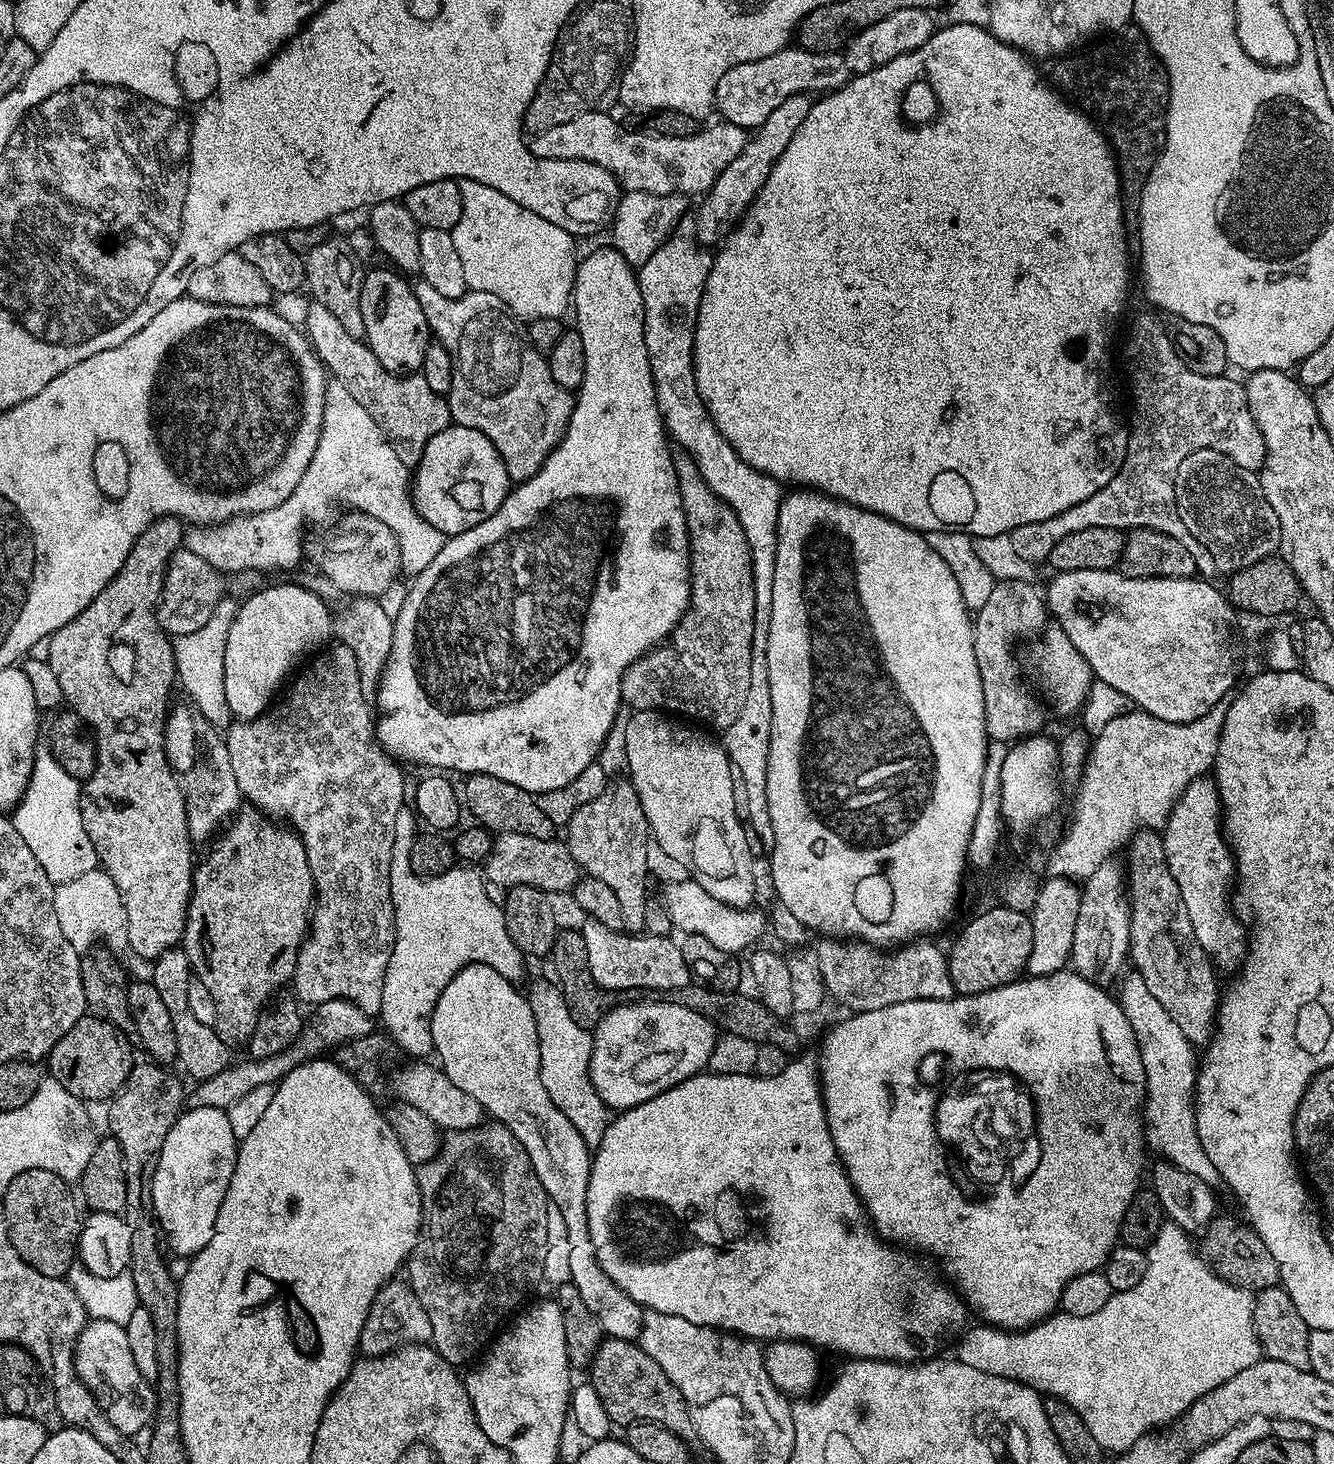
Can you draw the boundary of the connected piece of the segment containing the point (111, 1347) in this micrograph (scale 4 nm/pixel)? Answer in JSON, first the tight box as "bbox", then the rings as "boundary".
{"bbox":[74,1319,156,1438],"boundary":[[[89,1319],[76,1339],[74,1355],[76,1372],[87,1388],[94,1390],[104,1385],[120,1386],[120,1431],[129,1438],[135,1437],[135,1432],[143,1433],[156,1415],[156,1389],[146,1378],[142,1378],[142,1370],[138,1370],[134,1363],[134,1354],[130,1354],[130,1338],[126,1338],[124,1325]]]}

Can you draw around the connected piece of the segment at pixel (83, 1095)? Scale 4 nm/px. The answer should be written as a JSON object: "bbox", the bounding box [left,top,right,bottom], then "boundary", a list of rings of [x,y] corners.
{"bbox":[46,1014,134,1102],"boundary":[[[86,1014],[51,1048],[46,1057],[47,1071],[82,1102],[110,1100],[125,1084],[134,1063],[128,1039],[112,1023]]]}

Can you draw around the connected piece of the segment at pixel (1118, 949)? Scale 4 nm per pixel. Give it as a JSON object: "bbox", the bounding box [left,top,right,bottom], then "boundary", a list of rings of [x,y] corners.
{"bbox":[1070,863,1130,986],"boundary":[[[1112,863],[1099,864],[1094,874],[1083,881],[1070,957],[1071,971],[1101,986],[1111,985],[1111,980],[1115,981],[1125,971],[1130,956],[1130,905],[1126,895],[1126,872],[1121,865],[1119,868]]]}

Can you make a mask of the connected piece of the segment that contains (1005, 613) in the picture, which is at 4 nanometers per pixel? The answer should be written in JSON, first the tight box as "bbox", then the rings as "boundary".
{"bbox":[972,580,1046,742],"boundary":[[[1001,580],[990,590],[990,599],[982,610],[975,613],[972,637],[974,638],[974,654],[978,658],[978,674],[982,678],[982,694],[986,706],[986,730],[989,737],[1005,742],[1019,742],[1041,731],[1044,712],[1040,709],[1041,701],[1028,696],[1028,690],[1020,681],[1020,668],[1016,665],[1016,643],[1026,636],[1039,635],[1044,629],[1046,620],[1046,600],[1035,588],[1032,580]]]}

